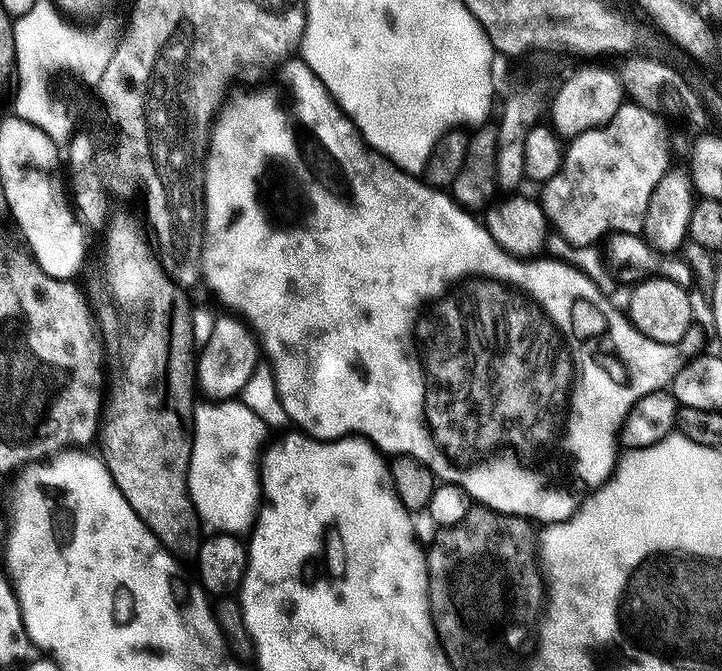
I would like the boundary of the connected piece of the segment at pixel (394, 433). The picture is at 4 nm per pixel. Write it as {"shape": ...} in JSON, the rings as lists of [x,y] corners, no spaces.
{"shape":[[[288,58],[279,65],[279,68],[280,92],[276,88],[260,88],[257,92],[246,93],[245,96],[234,97],[235,95],[233,95],[216,113],[216,118],[212,121],[208,151],[204,162],[204,244],[200,268],[203,272],[202,284],[205,284],[228,307],[225,309],[231,310],[235,315],[243,318],[256,336],[263,359],[271,365],[273,373],[276,375],[277,395],[289,421],[305,436],[312,436],[315,440],[343,440],[355,434],[357,437],[370,441],[372,447],[381,454],[387,454],[389,457],[413,456],[418,462],[422,462],[422,466],[431,470],[437,481],[458,486],[468,495],[469,501],[475,502],[479,507],[511,516],[523,516],[525,520],[539,522],[541,525],[557,524],[563,520],[569,520],[576,513],[576,509],[597,488],[601,488],[616,469],[618,437],[624,426],[624,420],[628,416],[628,411],[646,394],[665,391],[671,385],[674,374],[678,374],[678,370],[682,370],[684,362],[705,351],[703,330],[700,329],[700,326],[692,327],[677,344],[654,342],[654,338],[646,338],[646,334],[637,330],[621,309],[619,312],[608,301],[611,299],[586,273],[578,271],[568,261],[559,258],[544,260],[545,258],[511,256],[506,250],[502,250],[502,246],[498,246],[498,242],[494,242],[494,238],[483,223],[477,217],[475,220],[472,217],[475,215],[469,209],[462,207],[457,200],[452,199],[447,191],[432,187],[413,173],[403,172],[398,166],[390,163],[381,152],[374,151],[362,138],[362,134],[354,126],[354,122],[350,122],[347,114],[336,105],[334,98],[326,90],[326,86],[322,86],[322,82],[314,74],[314,70],[310,70],[310,66],[306,66],[303,60]]]}

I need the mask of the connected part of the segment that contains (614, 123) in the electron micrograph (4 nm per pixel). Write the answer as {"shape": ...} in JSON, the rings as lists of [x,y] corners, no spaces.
{"shape":[[[625,102],[620,105],[614,118],[610,118],[610,122],[571,137],[566,148],[564,164],[558,174],[554,174],[554,178],[543,181],[544,193],[539,193],[538,196],[555,235],[567,240],[569,244],[592,246],[614,232],[643,233],[646,206],[650,206],[654,186],[658,186],[658,182],[670,167],[668,148],[664,145],[668,140],[668,132],[654,113],[652,108],[643,108],[635,102]]]}

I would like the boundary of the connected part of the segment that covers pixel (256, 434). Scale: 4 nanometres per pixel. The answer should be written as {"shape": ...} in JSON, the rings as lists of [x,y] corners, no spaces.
{"shape":[[[239,399],[203,403],[193,407],[190,421],[192,453],[188,462],[188,497],[192,499],[192,509],[203,527],[205,524],[216,534],[244,534],[255,525],[256,513],[262,503],[260,457],[266,444],[266,425]]]}

